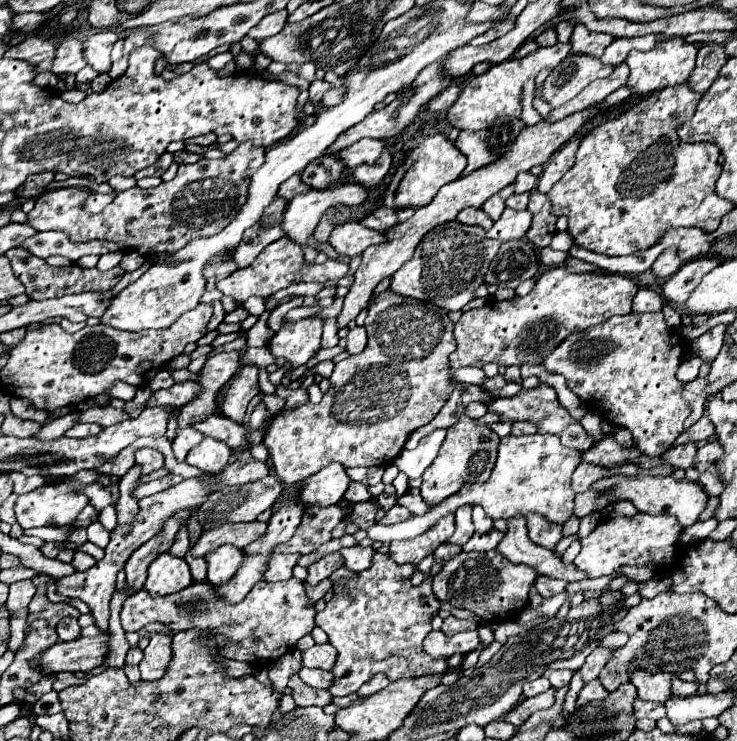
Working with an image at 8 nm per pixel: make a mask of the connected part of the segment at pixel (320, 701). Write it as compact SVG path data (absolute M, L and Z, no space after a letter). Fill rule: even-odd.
M293 675L289 679L289 687L291 687L291 695L295 699L295 703L299 707L307 707L307 705L319 705L319 707L325 707L333 701L333 695L329 691L323 691L323 689L313 689L309 685L305 685L303 681L299 681L297 675Z

